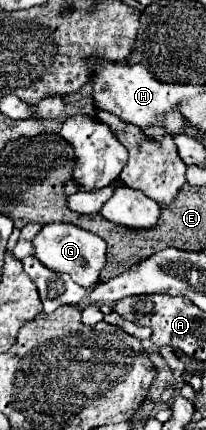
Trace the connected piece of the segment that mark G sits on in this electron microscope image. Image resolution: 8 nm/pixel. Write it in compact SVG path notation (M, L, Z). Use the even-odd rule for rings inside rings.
M45 224L43 230L33 240L35 258L39 258L45 266L57 272L69 274L79 286L91 288L99 282L99 272L105 266L105 240L85 232L79 226L67 224Z

